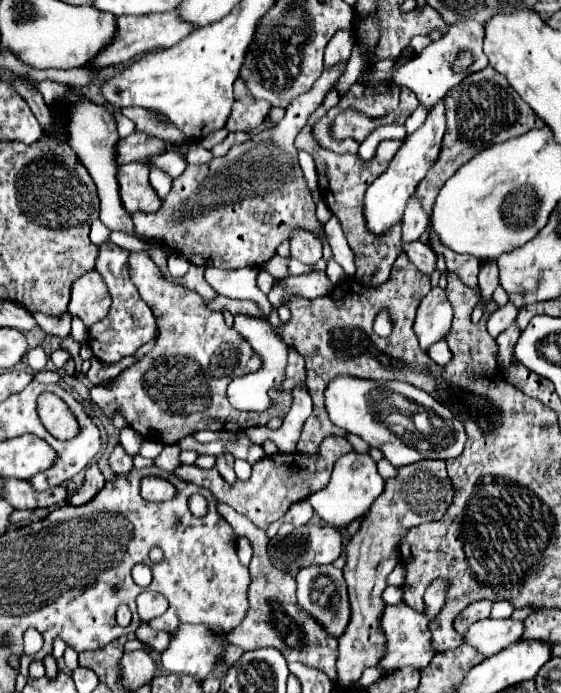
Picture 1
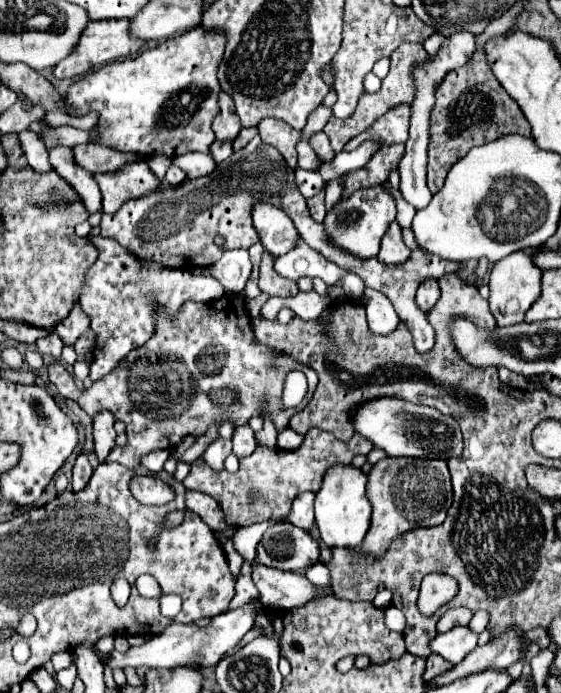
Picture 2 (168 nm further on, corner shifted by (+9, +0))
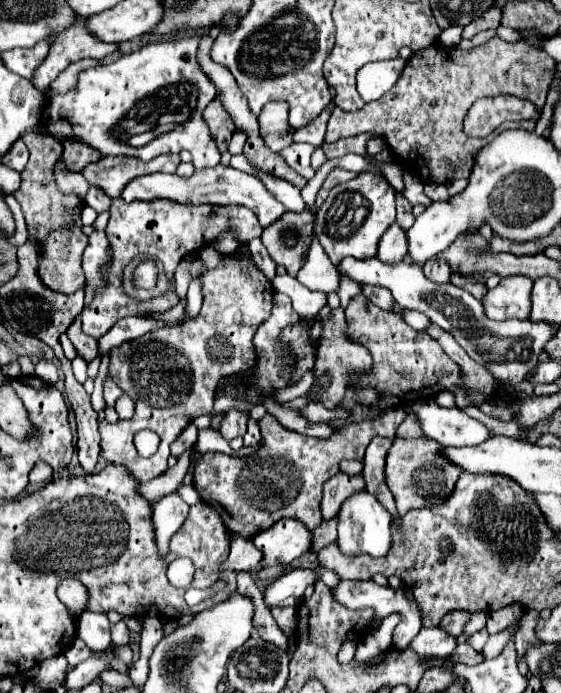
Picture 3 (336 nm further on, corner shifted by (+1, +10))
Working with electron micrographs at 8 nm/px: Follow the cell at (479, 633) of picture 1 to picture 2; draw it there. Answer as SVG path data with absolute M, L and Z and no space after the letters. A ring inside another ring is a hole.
M468 625L454 627L446 633L438 633L432 641L432 651L442 655L450 663L460 663L474 647L478 647L478 633L474 633Z

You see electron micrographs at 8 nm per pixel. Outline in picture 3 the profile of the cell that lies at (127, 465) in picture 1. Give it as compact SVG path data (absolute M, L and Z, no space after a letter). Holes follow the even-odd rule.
M106 375L106 381L104 381L104 397L106 397L106 405L112 407L120 395L122 395L122 389L118 389L118 385L112 381L112 377Z

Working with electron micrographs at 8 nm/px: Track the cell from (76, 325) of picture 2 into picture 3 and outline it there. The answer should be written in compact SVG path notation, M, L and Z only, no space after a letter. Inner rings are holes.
M80 317L70 325L70 329L68 329L66 333L68 333L70 341L74 343L74 347L76 347L78 355L80 355L86 363L90 363L92 359L96 359L96 357L98 357L98 341L96 341L94 337L86 337L86 335L82 333Z

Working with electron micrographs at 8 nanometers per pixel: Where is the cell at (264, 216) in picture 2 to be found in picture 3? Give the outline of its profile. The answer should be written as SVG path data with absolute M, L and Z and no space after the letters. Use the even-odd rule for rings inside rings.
M216 165L212 169L204 169L204 171L196 171L192 177L182 179L178 175L166 175L166 173L150 173L150 175L142 175L136 177L134 181L130 181L130 185L126 185L126 189L122 189L122 199L128 201L154 201L154 199L170 199L182 205L202 205L202 203L210 203L210 205L244 205L248 209L252 209L260 221L262 227L268 227L272 221L280 219L282 213L286 213L286 207L276 201L264 187L264 183L248 173L242 173L234 167L224 167L224 165Z

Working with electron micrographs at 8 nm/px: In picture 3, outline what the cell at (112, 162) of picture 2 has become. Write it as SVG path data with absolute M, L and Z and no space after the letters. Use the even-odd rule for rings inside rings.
M66 141L64 151L62 151L60 157L62 157L62 163L66 165L66 169L70 169L72 173L78 173L78 171L84 169L84 165L98 161L102 155L96 149L84 145L84 143Z

